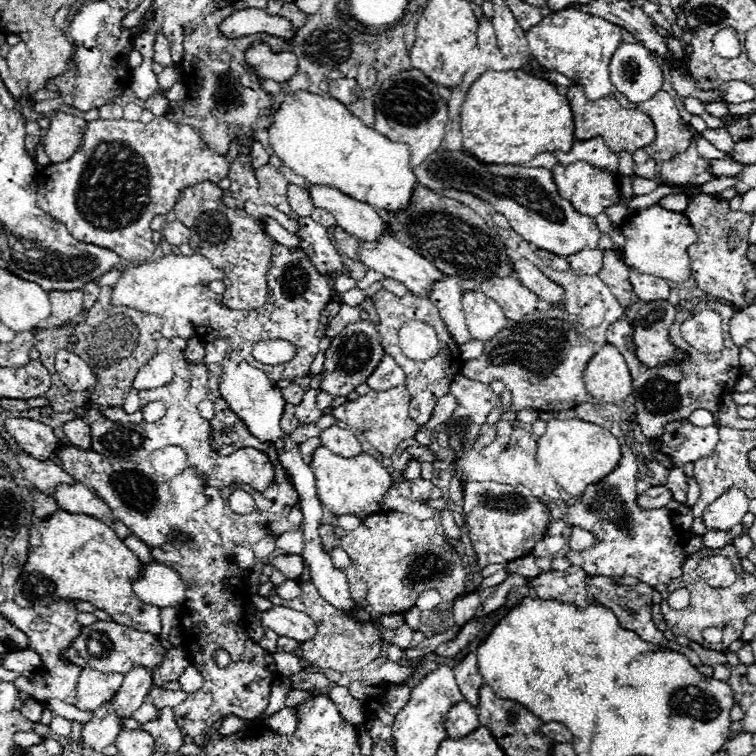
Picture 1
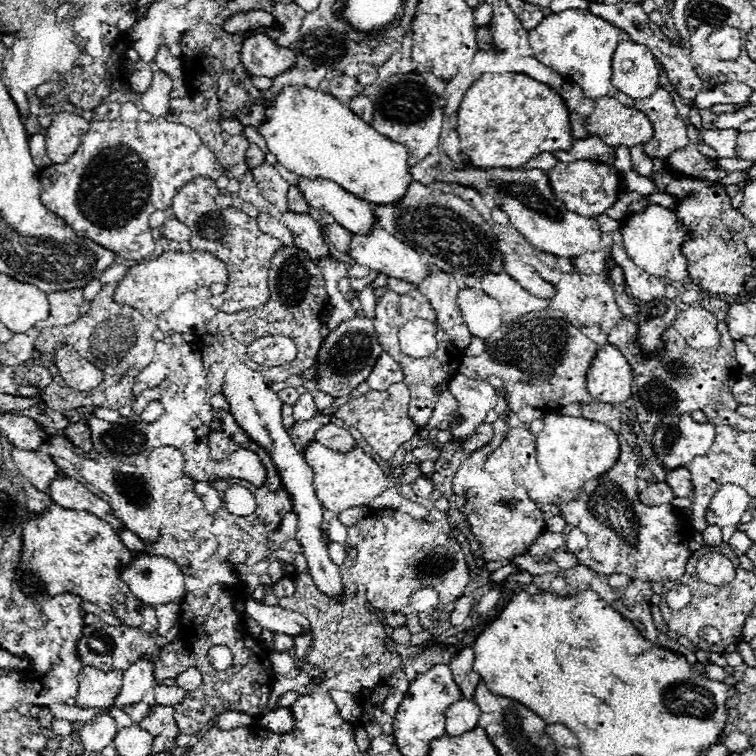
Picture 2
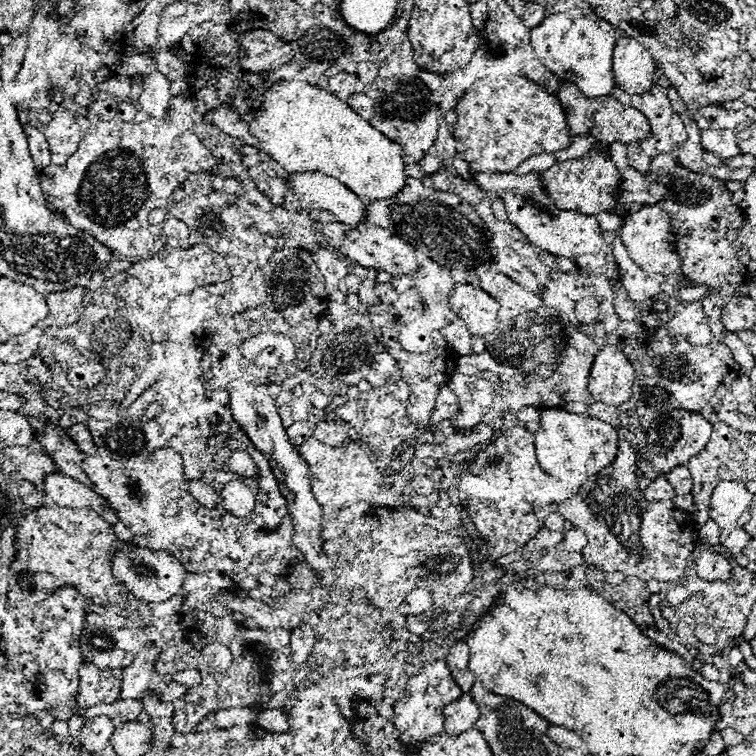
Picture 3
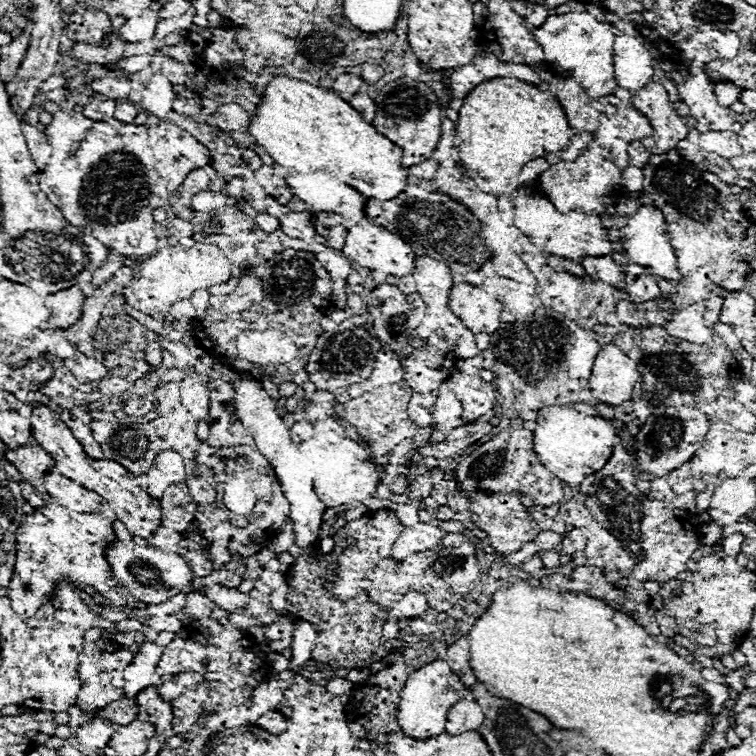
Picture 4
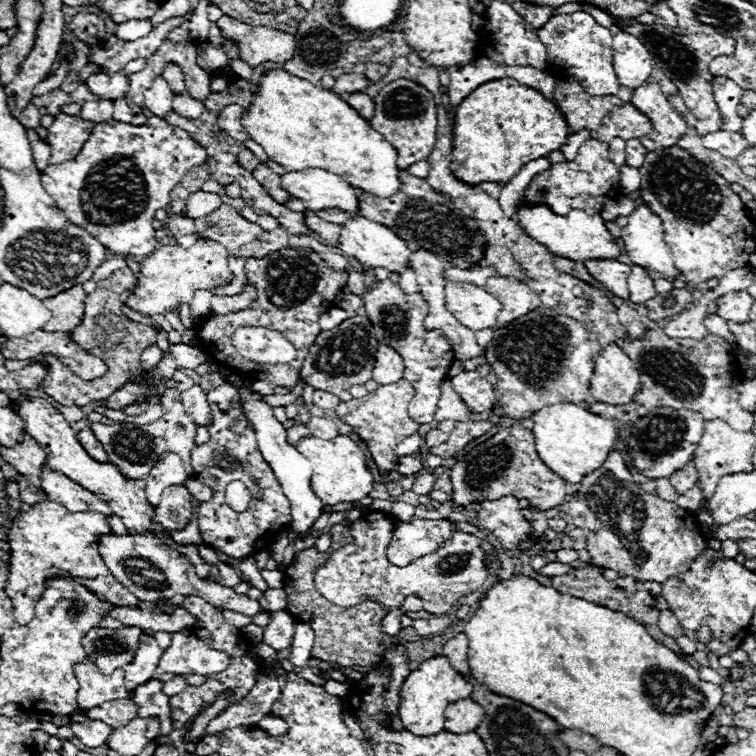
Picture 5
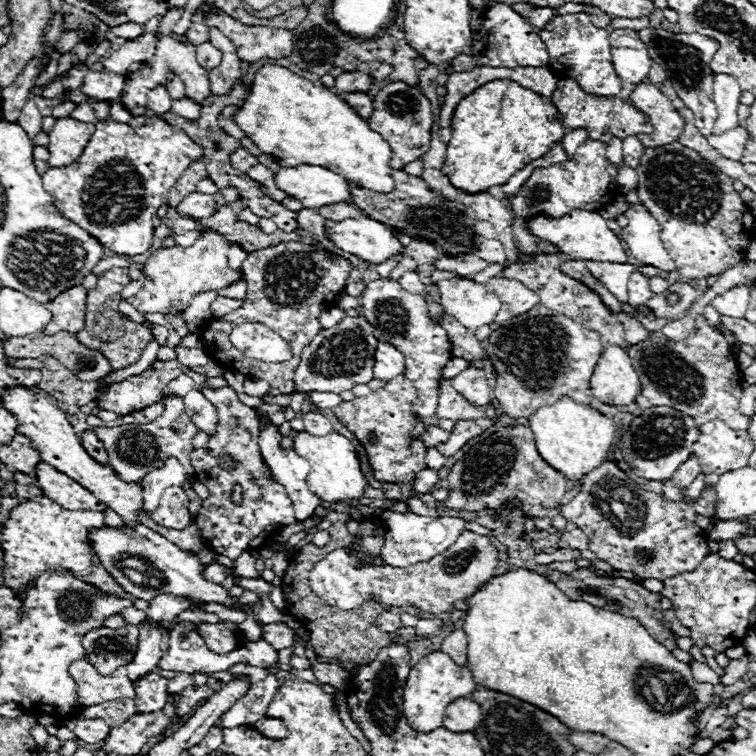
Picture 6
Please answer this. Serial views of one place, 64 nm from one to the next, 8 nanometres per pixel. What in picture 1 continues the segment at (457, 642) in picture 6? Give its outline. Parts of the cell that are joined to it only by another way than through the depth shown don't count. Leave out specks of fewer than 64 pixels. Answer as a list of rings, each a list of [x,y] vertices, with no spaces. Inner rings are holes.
[[[470,652],[456,668],[454,668],[454,674],[456,674],[456,682],[458,686],[462,688],[462,694],[464,694],[464,700],[478,706],[478,700],[480,700],[480,688],[484,684],[484,678],[480,676],[478,672],[478,664],[476,664],[476,654]]]

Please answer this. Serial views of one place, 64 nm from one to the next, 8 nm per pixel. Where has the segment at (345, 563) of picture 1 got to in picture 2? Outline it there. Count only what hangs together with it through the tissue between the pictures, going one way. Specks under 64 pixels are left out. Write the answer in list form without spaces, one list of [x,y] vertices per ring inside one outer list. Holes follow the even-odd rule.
[[[336,542],[328,544],[328,554],[334,560],[334,564],[338,564],[338,566],[342,566],[344,560],[346,560],[346,548],[344,548],[344,544],[336,544]]]

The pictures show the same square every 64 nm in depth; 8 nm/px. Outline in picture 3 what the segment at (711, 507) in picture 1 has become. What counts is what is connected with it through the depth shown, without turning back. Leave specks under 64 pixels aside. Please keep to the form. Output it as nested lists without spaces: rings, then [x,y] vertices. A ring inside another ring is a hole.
[[[726,480],[720,482],[710,500],[710,520],[714,520],[720,528],[736,524],[740,514],[752,504],[752,494],[746,490],[742,482]]]

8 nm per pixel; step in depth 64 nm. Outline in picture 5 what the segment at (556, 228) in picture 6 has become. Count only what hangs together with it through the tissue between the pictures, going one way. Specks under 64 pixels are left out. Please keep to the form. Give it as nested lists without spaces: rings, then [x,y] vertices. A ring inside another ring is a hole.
[[[520,204],[518,206],[518,224],[520,228],[534,238],[538,244],[546,246],[552,254],[556,256],[566,256],[570,260],[590,260],[590,258],[612,258],[616,260],[616,256],[620,256],[620,248],[616,244],[616,240],[610,236],[610,232],[606,230],[606,220],[600,218],[598,214],[586,214],[584,210],[572,210],[566,216],[558,216],[554,214],[550,208],[546,208],[546,204],[536,204],[536,206],[528,206],[528,204]]]

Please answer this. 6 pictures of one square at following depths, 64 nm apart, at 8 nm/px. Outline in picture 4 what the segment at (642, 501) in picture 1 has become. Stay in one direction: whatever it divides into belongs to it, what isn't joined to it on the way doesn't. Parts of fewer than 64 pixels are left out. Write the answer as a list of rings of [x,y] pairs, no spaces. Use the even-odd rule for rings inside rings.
[[[656,476],[650,480],[650,498],[674,498],[676,492],[670,488],[670,482],[666,480],[666,476]]]

